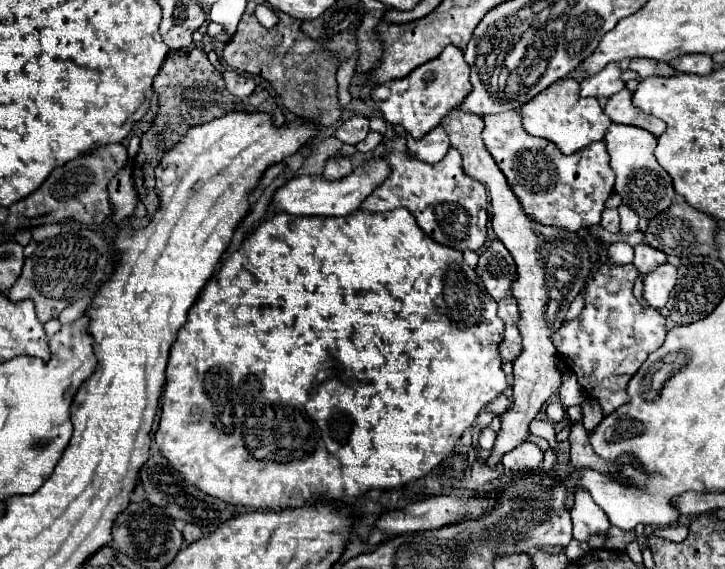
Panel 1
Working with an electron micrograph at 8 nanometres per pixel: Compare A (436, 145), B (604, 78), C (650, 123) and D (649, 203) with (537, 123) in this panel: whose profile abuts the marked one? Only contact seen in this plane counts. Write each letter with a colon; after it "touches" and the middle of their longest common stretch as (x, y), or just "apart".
A: apart
B: touches (583, 96)
C: touches (607, 115)
D: touches (607, 130)

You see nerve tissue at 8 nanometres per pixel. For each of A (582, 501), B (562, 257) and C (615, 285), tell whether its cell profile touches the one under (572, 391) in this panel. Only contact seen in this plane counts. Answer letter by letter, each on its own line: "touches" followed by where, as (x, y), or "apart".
A: apart
B: touches (561, 381)
C: touches (578, 382)

